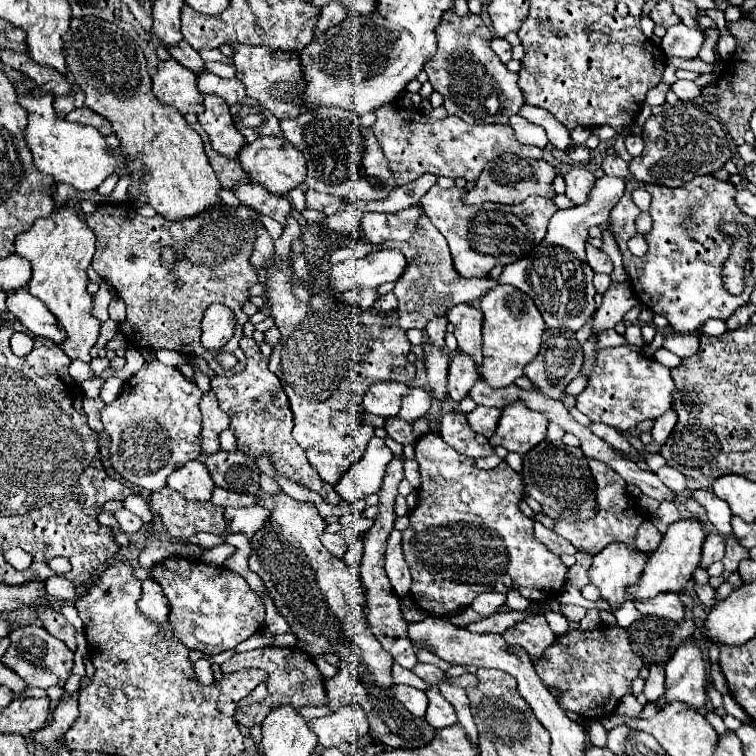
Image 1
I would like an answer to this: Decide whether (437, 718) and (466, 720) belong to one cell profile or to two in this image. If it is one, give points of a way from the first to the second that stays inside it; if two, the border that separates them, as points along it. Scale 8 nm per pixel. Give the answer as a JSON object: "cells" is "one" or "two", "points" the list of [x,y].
{"cells":"two","points":[[438,685],[440,694],[454,707],[458,723]]}

